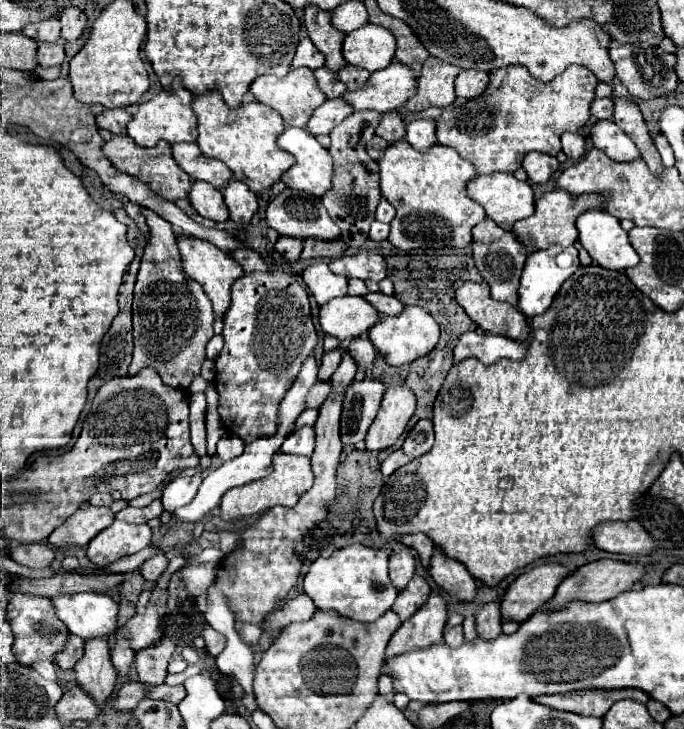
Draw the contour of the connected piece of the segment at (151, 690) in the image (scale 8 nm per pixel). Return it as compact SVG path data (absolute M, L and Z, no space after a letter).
M125 681L121 685L121 689L117 691L117 699L115 699L113 707L121 713L127 713L127 711L135 711L137 703L141 699L159 699L159 701L179 703L183 697L185 697L183 685L169 687L167 683L147 685L147 683L141 683L141 681Z

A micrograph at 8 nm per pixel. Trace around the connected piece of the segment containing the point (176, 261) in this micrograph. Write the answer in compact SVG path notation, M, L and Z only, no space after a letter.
M143 209L149 225L149 243L145 245L141 269L135 283L133 299L133 361L129 365L129 375L151 367L159 373L161 381L187 389L195 375L199 375L205 361L205 345L213 337L213 319L209 297L203 293L201 285L189 279L183 271L175 233L171 225L157 213Z

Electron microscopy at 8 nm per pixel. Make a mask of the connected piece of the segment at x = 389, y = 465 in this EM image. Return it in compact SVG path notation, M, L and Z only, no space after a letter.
M399 449L399 451L393 451L393 453L381 463L381 473L383 473L383 477L389 477L395 469L403 467L403 465L409 463L409 461L411 461L411 457L405 455L401 449Z

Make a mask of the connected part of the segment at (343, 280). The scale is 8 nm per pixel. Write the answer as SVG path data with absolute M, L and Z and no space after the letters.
M325 261L309 265L307 269L303 269L301 277L311 289L317 305L323 305L335 297L343 297L347 293L347 277L333 273Z

